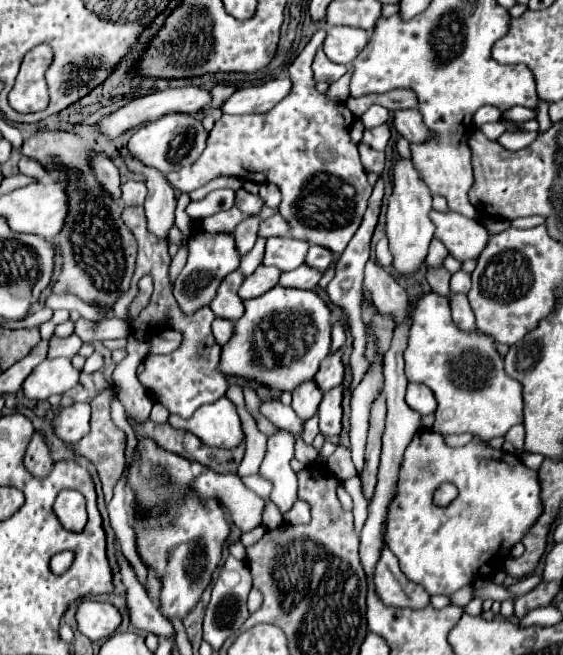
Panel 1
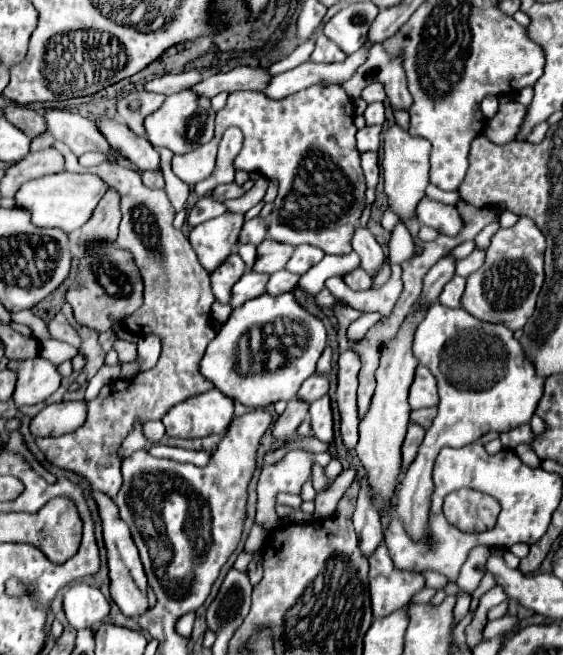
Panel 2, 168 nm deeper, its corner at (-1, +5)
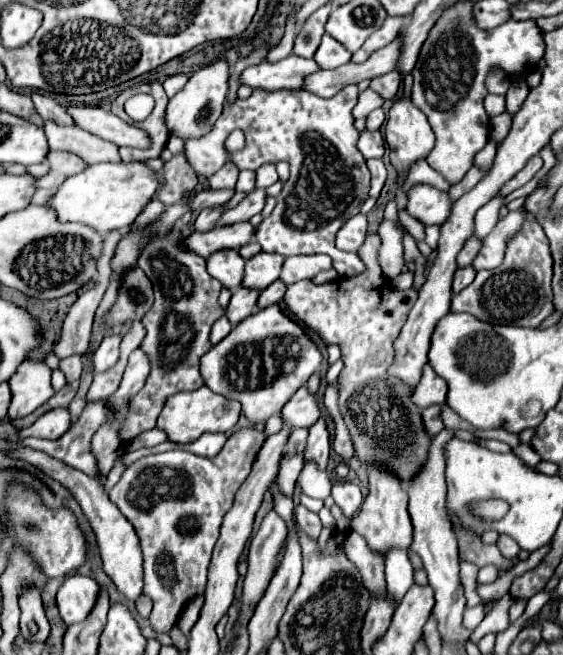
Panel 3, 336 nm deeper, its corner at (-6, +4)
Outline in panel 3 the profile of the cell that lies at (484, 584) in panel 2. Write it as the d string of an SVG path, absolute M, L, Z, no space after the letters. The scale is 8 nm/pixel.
M481 601L479 605L475 605L475 607L471 607L471 609L465 609L465 615L463 615L463 627L465 629L475 629L479 623L481 623L481 619L483 619L483 615L485 615L485 603Z

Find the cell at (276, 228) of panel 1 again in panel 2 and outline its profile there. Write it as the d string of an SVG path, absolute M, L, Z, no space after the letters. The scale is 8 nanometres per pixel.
M262 218L246 220L242 226L242 232L238 236L238 244L254 244L258 246L266 238L266 224Z

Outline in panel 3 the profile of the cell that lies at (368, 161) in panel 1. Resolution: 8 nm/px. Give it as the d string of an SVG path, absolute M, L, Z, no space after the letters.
M369 159L369 161L367 161L367 167L369 167L369 171L371 171L371 191L369 191L369 195L377 199L383 183L385 183L387 171L385 171L385 165L383 165L381 159Z

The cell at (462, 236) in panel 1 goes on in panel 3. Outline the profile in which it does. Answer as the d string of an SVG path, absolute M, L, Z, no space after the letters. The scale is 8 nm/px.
M415 185L409 191L407 213L423 225L443 225L451 215L451 201L447 193L429 185Z

